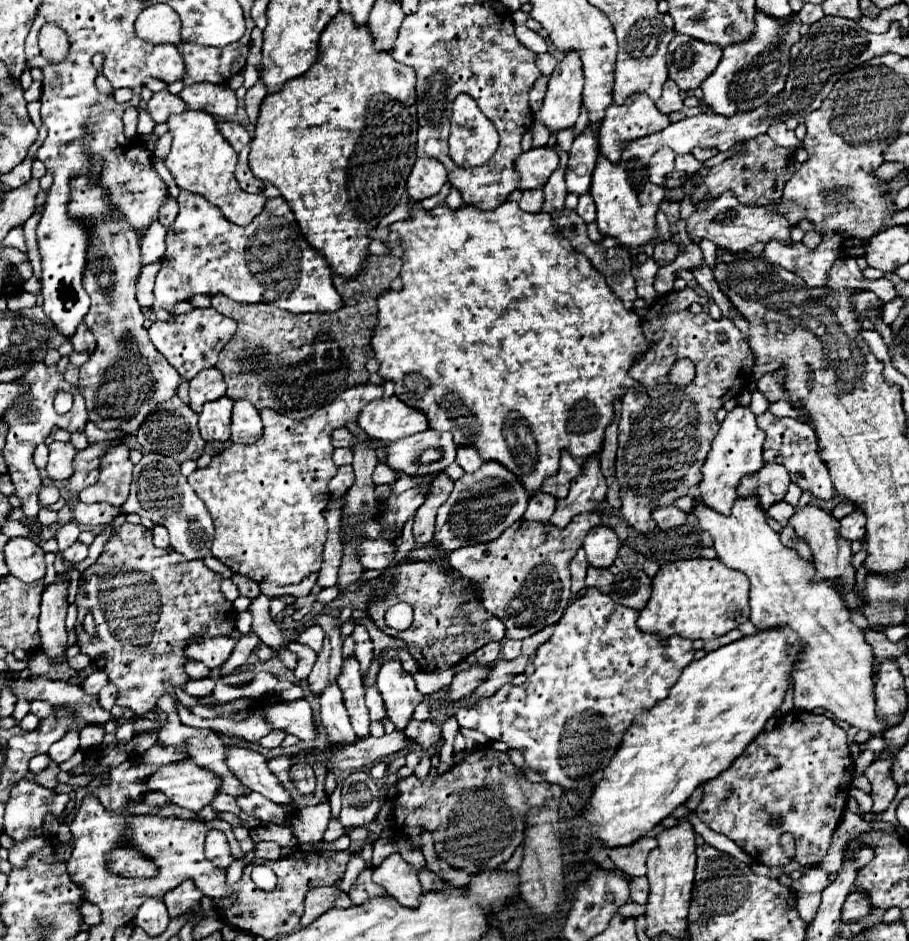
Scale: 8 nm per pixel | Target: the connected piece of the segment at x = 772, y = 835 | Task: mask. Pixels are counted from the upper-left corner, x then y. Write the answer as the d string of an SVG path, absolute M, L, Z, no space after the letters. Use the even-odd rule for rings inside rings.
M791 711L787 715L781 717L781 721L777 723L777 727L771 731L771 733L759 733L743 751L743 755L739 755L739 759L735 759L735 763L731 763L731 767L723 773L719 773L715 779L707 781L703 785L703 801L699 803L697 807L697 817L713 831L717 833L723 833L727 835L729 839L733 839L747 855L751 855L755 861L767 865L767 867L783 867L785 865L785 855L783 853L777 853L777 847L779 847L779 835L789 831L793 833L795 837L795 845L797 845L797 851L795 851L795 861L799 865L809 865L809 863L819 863L823 861L823 857L827 855L829 847L831 847L831 841L833 841L833 833L837 829L837 825L841 823L843 819L843 811L845 811L845 805L847 805L847 799L849 799L849 791L851 791L851 783L853 783L853 755L849 751L849 743L847 743L847 733L845 729L841 729L839 725L835 725L827 715L815 715L815 713L805 713L805 711ZM779 815L779 823L771 823L771 819Z

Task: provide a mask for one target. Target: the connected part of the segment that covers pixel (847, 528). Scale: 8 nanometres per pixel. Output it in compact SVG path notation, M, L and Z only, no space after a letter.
M855 509L851 515L847 515L847 517L841 519L839 533L845 539L849 539L849 541L863 539L863 535L865 535L865 521L867 521L867 517L859 509Z

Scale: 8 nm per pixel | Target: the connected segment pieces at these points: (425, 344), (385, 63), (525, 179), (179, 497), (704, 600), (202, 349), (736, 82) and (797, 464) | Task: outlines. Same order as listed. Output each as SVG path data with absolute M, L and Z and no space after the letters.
M413 199L409 201L409 207L411 207L409 219L397 221L397 223L389 225L389 231L397 231L397 233L399 233L401 247L405 249L405 253L403 253L403 267L401 267L401 273L399 273L399 277L401 277L401 281L403 281L403 287L401 287L401 291L387 289L387 291L383 291L383 293L377 297L377 309L379 309L379 311L377 311L377 325L375 325L373 337L371 337L371 347L373 347L373 351L375 351L375 359L377 359L379 365L381 365L377 373L379 373L383 379L391 379L391 381L395 383L395 395L397 395L403 403L407 403L409 407L421 409L421 411L427 415L431 429L451 431L457 445L475 445L475 447L479 449L483 461L499 461L499 463L503 463L509 471L513 471L513 473L523 481L527 493L533 495L535 491L539 491L539 487L541 487L541 483L543 483L545 477L557 473L557 469L559 469L559 451L561 451L561 449L567 449L575 459L587 459L589 455L595 455L595 453L601 451L603 431L605 431L605 427L609 425L609 421L613 419L613 399L623 397L629 387L637 387L637 389L639 389L639 385L637 385L633 379L629 379L627 369L633 365L635 357L641 355L643 351L647 351L647 347L649 347L649 341L643 337L643 331L641 331L641 321L639 321L639 317L635 315L635 311L629 311L629 309L623 307L623 303L613 295L613 291L607 287L603 275L589 263L589 259L587 259L585 255L577 253L577 251L571 247L571 243L557 233L555 225L553 225L553 217L551 217L549 213L535 213L535 215L533 215L533 213L525 213L525 211L521 211L519 205L513 203L513 201L503 203L503 207L497 207L495 211L479 211L477 207L471 207L471 205L463 205L463 207L455 209L455 211L449 209L447 205L437 205L437 207L433 207L433 209L427 211L427 209L423 209L421 201L413 201Z
M339 11L331 19L331 23L323 29L321 39L319 39L317 61L309 67L309 71L305 75L289 79L279 93L269 93L263 99L261 111L259 111L259 119L255 123L255 137L251 141L249 161L251 161L251 171L259 179L267 179L269 183L273 183L281 191L281 197L287 199L287 203L291 205L291 211L295 213L295 219L297 219L297 223L301 227L301 233L307 239L307 243L311 243L311 247L315 247L317 251L321 251L325 255L327 263L331 265L331 269L335 273L339 273L343 277L353 277L363 267L363 259L369 255L369 251L367 251L367 245L369 245L367 233L379 223L379 219L383 215L393 211L393 207L407 193L407 185L405 183L407 183L407 175L409 175L409 171L411 171L411 167L415 163L415 141L417 141L415 69L397 63L393 59L391 51L375 51L375 39L373 39L369 27L367 25L355 25L351 15Z
M559 145L551 149L531 149L523 151L519 159L515 161L515 167L521 173L521 183L519 189L537 189L543 187L549 179L549 175L557 169L559 165Z
M145 453L143 459L135 465L133 483L129 499L121 505L121 513L137 513L139 517L147 517L157 525L167 527L171 537L171 547L185 555L185 559L203 559L213 541L213 521L207 513L203 501L195 495L193 487L179 471L179 463L171 457L159 453Z
M685 559L663 565L653 577L653 595L637 619L637 627L647 633L657 633L663 639L671 635L687 639L713 639L737 629L749 619L749 579L735 569L725 567L719 559Z
M209 307L209 309L193 309L191 313L177 315L169 323L155 321L149 327L149 337L157 347L157 351L161 351L165 359L177 369L177 373L189 381L193 379L195 373L215 367L219 351L235 335L235 331L237 331L237 323L231 317L225 317L217 313L213 307Z
M761 11L755 13L755 31L751 33L751 39L743 43L733 43L723 47L723 59L717 65L717 69L701 83L703 99L707 105L713 107L715 113L731 117L753 111L767 103L767 99L773 99L779 91L785 87L785 79L789 73L789 49L795 45L799 35L799 17L791 19L791 23L779 23L779 19L771 19L771 15L763 15Z
M765 411L757 417L757 425L765 431L767 439L763 445L763 457L769 463L783 463L791 475L791 481L795 481L803 491L811 491L815 497L831 499L835 495L835 487L829 479L827 467L821 461L819 449L817 449L817 437L815 431L801 419L793 417L775 417L773 413Z

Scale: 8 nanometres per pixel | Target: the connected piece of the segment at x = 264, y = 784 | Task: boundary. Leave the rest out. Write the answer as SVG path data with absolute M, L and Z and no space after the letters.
M227 747L227 767L247 789L257 791L275 803L291 803L289 793L267 769L267 761L259 751L253 751L251 747Z

